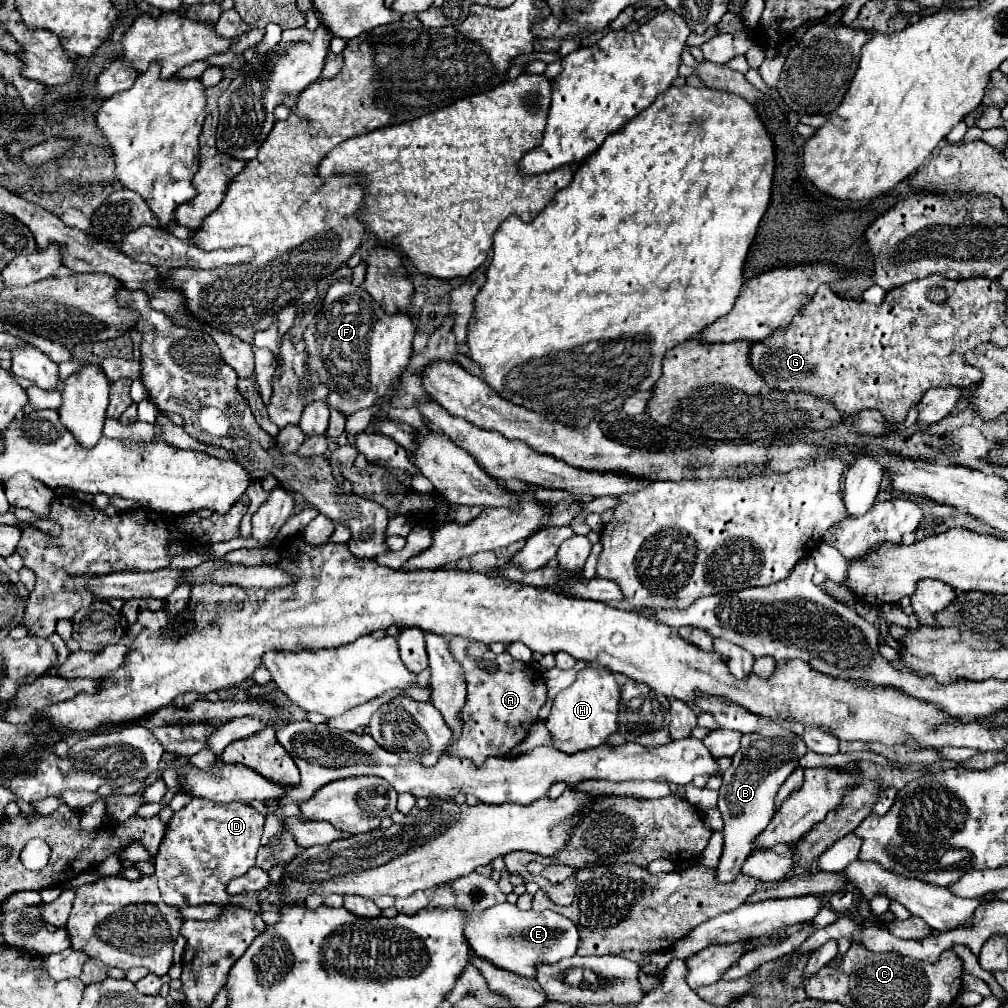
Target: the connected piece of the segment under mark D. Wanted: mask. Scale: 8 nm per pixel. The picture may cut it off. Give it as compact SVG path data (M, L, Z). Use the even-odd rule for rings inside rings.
M195 798L187 806L183 806L179 812L173 814L173 818L167 822L167 830L163 836L163 842L159 846L159 852L155 856L155 876L159 880L159 890L163 896L163 902L169 906L199 906L199 904L217 904L225 906L229 904L229 894L225 892L225 886L231 878L243 876L249 868L255 866L255 854L259 850L259 840L263 834L263 822L265 816L257 812L249 804L231 802L231 804L219 804Z

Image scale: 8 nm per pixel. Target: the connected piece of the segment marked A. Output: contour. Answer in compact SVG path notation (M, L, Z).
M449 638L451 654L459 664L465 664L467 680L467 734L453 744L451 756L469 758L481 764L487 756L507 756L527 730L537 722L537 714L547 698L545 678L539 670L515 660L509 652L495 654L483 642L467 642L467 638Z

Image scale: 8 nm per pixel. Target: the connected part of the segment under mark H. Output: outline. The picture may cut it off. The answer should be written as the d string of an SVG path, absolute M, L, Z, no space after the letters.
M583 668L577 680L561 690L551 706L547 718L547 730L551 734L549 746L565 754L575 754L579 750L603 746L613 732L617 732L617 710L619 710L619 686L609 670L603 668Z

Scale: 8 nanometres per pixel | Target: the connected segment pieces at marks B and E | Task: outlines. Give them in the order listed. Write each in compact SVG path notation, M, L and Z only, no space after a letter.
M767 722L759 732L741 738L741 748L733 756L731 768L723 774L723 786L719 788L719 810L725 822L725 846L717 866L717 878L721 882L731 882L741 872L741 864L753 852L755 838L767 828L775 814L773 802L777 790L799 766L799 758L805 754L807 746L803 746L803 740L783 728L781 722Z
M505 902L489 908L483 914L465 914L465 918L465 936L477 956L493 962L503 970L527 978L533 978L533 964L555 964L561 958L573 956L579 948L579 930L575 928L575 924L553 910L521 912L517 906Z

